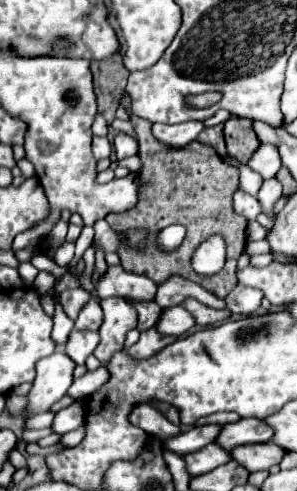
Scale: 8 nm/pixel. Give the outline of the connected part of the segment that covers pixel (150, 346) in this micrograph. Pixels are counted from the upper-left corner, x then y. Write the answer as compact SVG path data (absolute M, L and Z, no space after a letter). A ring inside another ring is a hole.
M153 326L153 328L141 332L139 342L129 348L129 354L131 356L135 354L135 358L147 358L147 356L153 356L155 352L159 352L161 348L165 348L167 344L171 344L175 340L177 340L177 336L163 336L163 334L159 334L157 326Z

